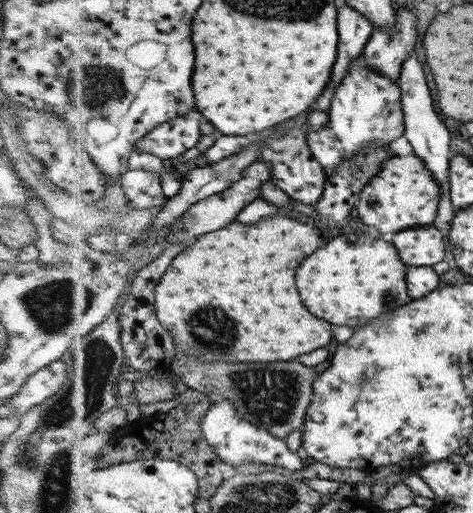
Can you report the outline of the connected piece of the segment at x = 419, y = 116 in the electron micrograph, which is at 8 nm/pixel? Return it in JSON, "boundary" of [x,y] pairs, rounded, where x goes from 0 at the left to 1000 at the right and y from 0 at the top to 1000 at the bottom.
{"boundary":[[[871,105],[867,113],[858,111],[844,152],[848,164],[850,207],[854,207],[856,224],[856,263],[863,277],[875,290],[873,300],[882,302],[899,314],[899,324],[918,335],[918,343],[930,363],[934,363],[934,409],[926,409],[926,433],[918,433],[918,441],[926,444],[956,444],[951,429],[964,421],[962,402],[953,386],[953,361],[947,347],[947,320],[951,320],[951,257],[943,253],[943,246],[930,238],[922,214],[918,214],[918,199],[909,187],[909,175],[901,168],[901,148],[892,136],[892,125],[879,117],[879,109]]]}

